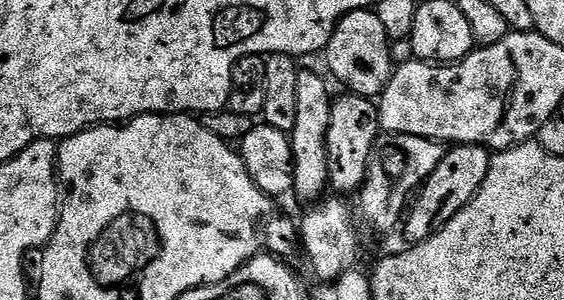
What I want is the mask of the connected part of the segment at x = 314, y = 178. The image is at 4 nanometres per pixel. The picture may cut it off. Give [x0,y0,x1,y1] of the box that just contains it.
[288,71,334,202]

